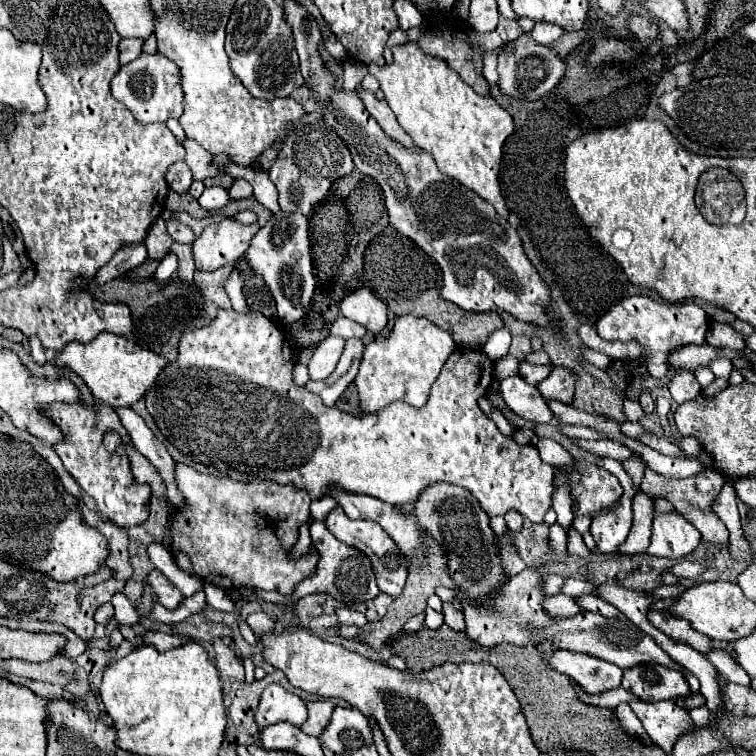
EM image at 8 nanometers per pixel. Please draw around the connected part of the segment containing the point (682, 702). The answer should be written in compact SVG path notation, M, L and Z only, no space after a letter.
M691 694L691 696L679 698L679 700L675 700L675 702L677 702L677 706L681 706L681 708L685 708L685 710L693 710L693 708L697 708L697 706L703 706L703 704L705 704L705 698L703 698L701 694Z

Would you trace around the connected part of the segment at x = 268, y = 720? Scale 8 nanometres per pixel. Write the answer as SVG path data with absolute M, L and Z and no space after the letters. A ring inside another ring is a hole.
M269 684L261 696L255 720L259 726L271 726L277 722L301 726L307 720L307 702L279 684Z

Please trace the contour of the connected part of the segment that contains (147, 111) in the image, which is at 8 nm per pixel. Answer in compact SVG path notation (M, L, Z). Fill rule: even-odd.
M141 54L127 66L121 66L117 76L111 80L111 94L115 100L125 104L137 122L167 122L169 118L179 118L183 112L183 92L181 92L181 72L177 64L161 54Z

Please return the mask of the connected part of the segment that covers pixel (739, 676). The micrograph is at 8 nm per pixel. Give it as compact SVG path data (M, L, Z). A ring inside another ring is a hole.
M711 648L705 658L713 664L713 668L717 670L717 676L735 682L735 684L751 684L751 678L747 676L747 672L739 666L739 662L733 660L733 656L729 656L729 652L725 652L725 648Z

